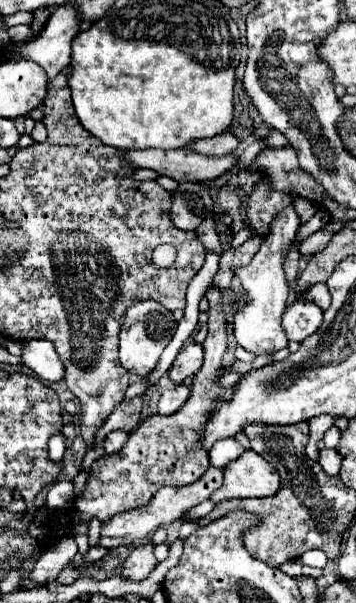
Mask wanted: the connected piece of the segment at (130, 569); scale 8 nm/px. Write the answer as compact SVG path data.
M153 543L139 545L123 563L121 575L127 575L133 581L143 581L157 567L157 559L153 555Z

